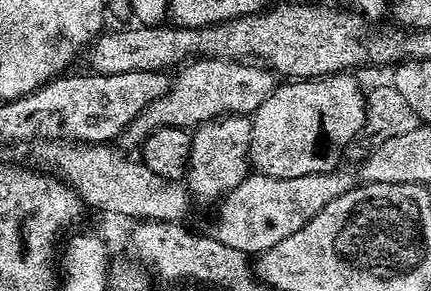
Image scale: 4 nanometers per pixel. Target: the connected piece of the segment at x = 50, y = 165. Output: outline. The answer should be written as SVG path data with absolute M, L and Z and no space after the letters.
M43 141L37 146L34 157L39 166L53 171L70 188L78 192L87 206L115 213L118 217L138 217L142 221L169 221L178 223L192 206L192 198L185 184L169 181L156 171L148 171L141 160L128 161L117 157L106 143L63 143Z

